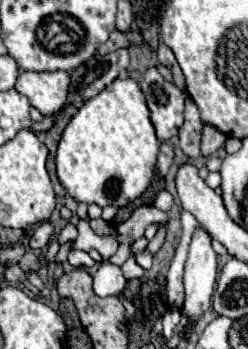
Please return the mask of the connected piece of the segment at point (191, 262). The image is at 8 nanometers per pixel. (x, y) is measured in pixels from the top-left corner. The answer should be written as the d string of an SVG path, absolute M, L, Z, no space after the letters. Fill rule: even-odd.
M196 227L188 259L186 259L186 271L184 271L184 289L186 289L186 301L184 301L184 313L190 321L200 317L204 311L212 305L212 293L216 287L216 275L218 275L218 255L212 249L212 239L202 231L202 227Z

